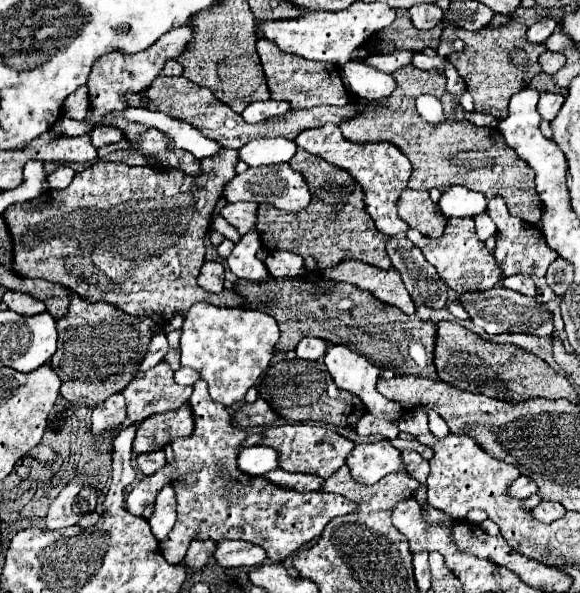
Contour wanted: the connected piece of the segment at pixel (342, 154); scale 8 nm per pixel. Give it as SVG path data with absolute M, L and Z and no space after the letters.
M326 123L322 127L302 131L296 137L296 143L304 151L318 155L318 157L326 159L328 163L334 163L334 165L350 171L350 175L356 179L358 185L362 185L362 189L366 193L364 203L366 203L366 209L368 209L370 217L374 219L378 231L382 231L384 235L398 235L398 233L408 231L408 225L396 213L396 201L398 201L402 189L408 185L412 165L400 149L396 149L392 143L386 143L386 141L382 141L382 143L352 143L340 133L340 127L334 123Z

